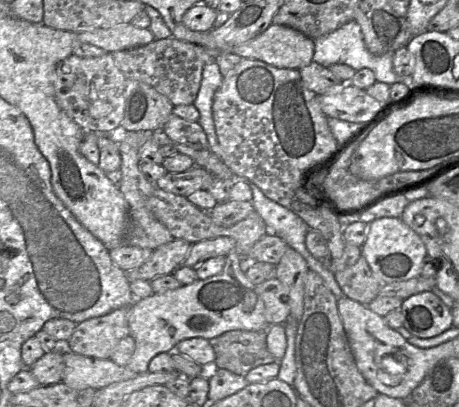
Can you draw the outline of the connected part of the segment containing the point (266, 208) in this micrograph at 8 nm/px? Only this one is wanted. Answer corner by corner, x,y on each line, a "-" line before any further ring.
235,175
236,181
247,183
253,194
252,204
254,211
264,220
267,226
267,235
278,236
288,246
295,249
307,262
309,269
317,272
327,288
337,299
344,296
332,273
322,260
315,258
307,249
305,238
310,230
309,225
296,213
272,201
251,181
245,177

